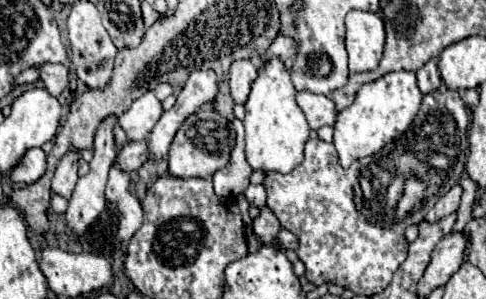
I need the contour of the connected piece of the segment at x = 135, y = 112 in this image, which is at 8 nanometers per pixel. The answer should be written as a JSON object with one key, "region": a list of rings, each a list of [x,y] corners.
{"region":[[[147,91],[139,99],[135,99],[129,111],[125,111],[125,115],[119,117],[119,125],[125,131],[129,143],[139,143],[147,139],[149,131],[159,121],[161,113],[161,101],[153,95],[153,91]]]}

